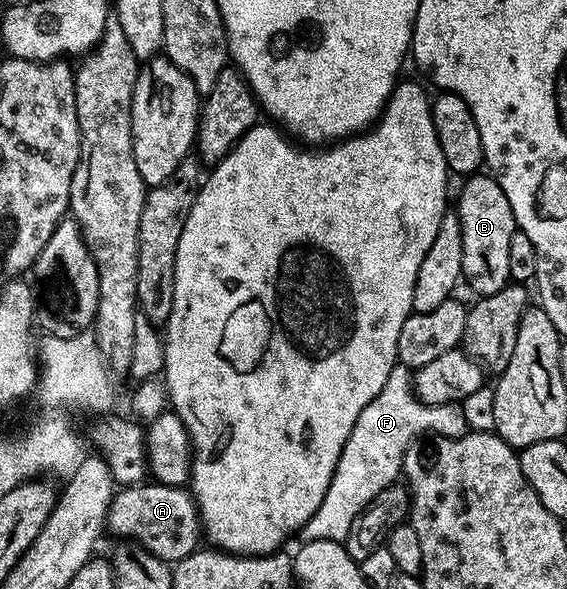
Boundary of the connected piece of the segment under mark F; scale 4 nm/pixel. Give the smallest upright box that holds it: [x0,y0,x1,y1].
[302,365,469,542]

